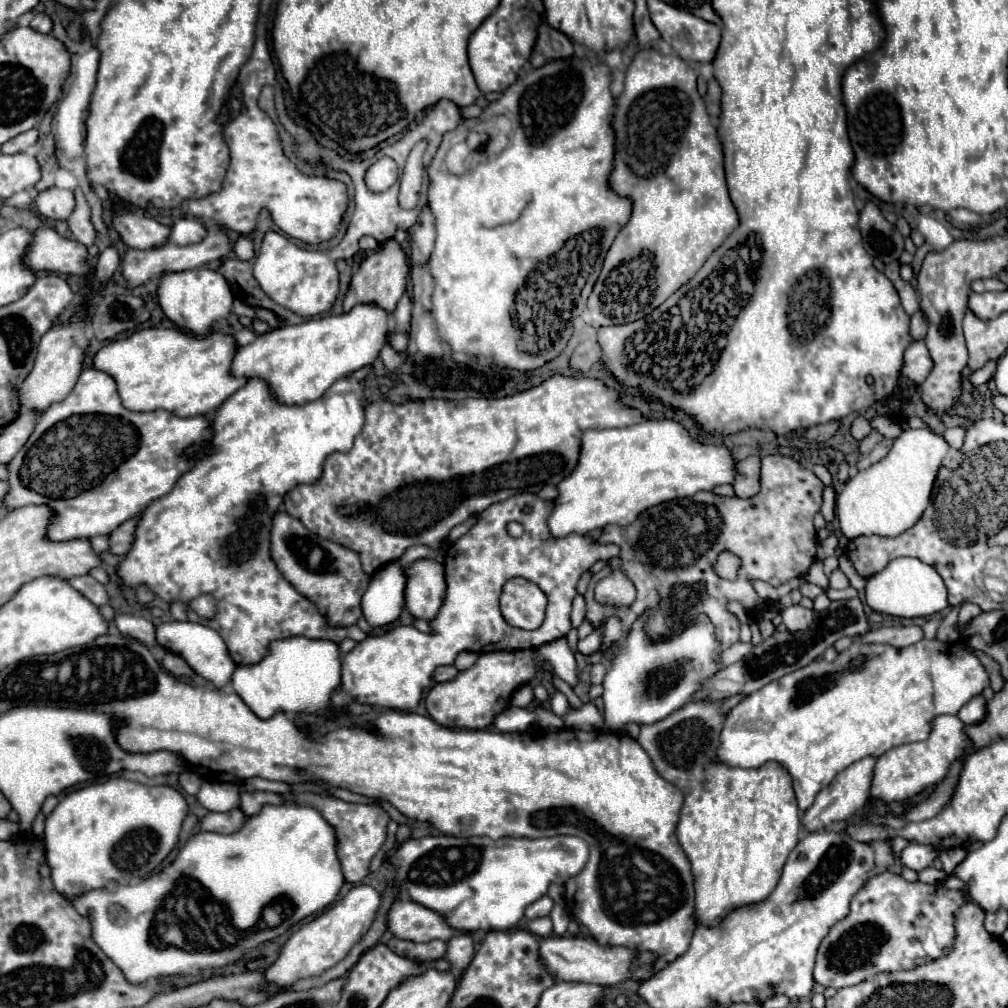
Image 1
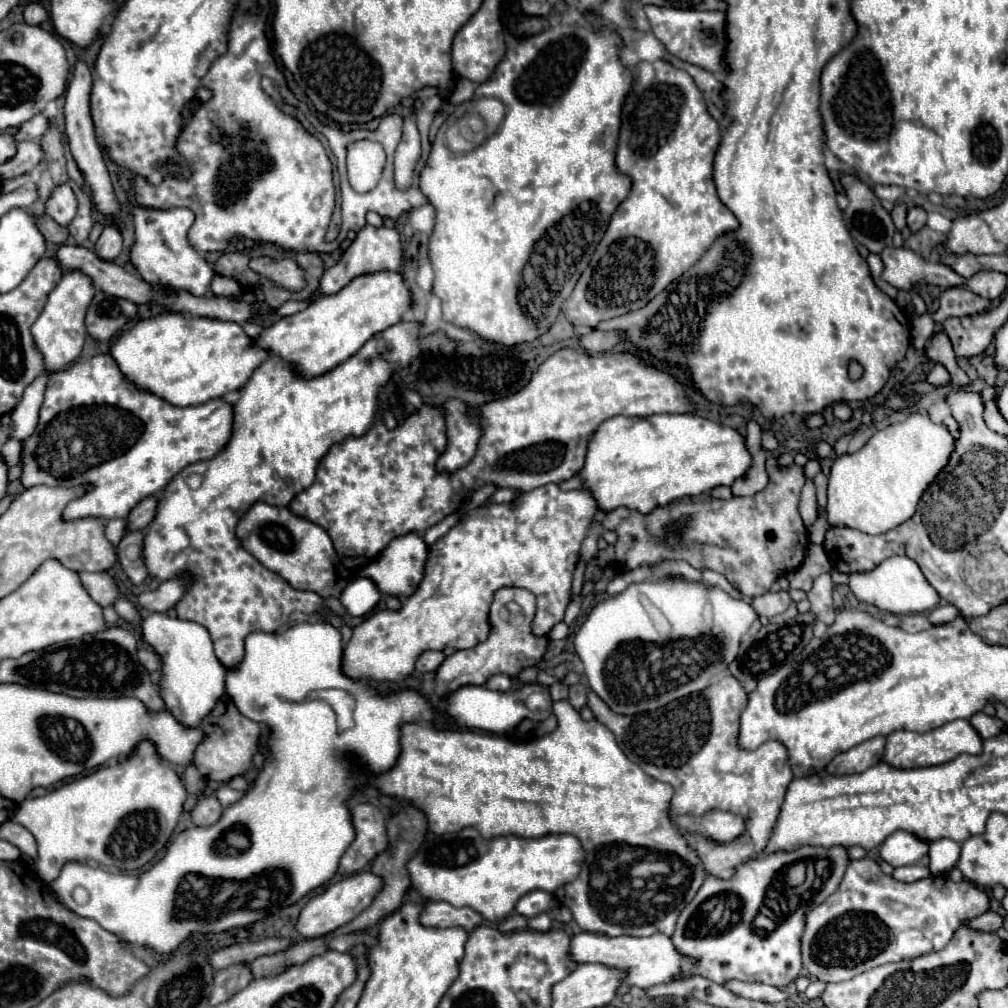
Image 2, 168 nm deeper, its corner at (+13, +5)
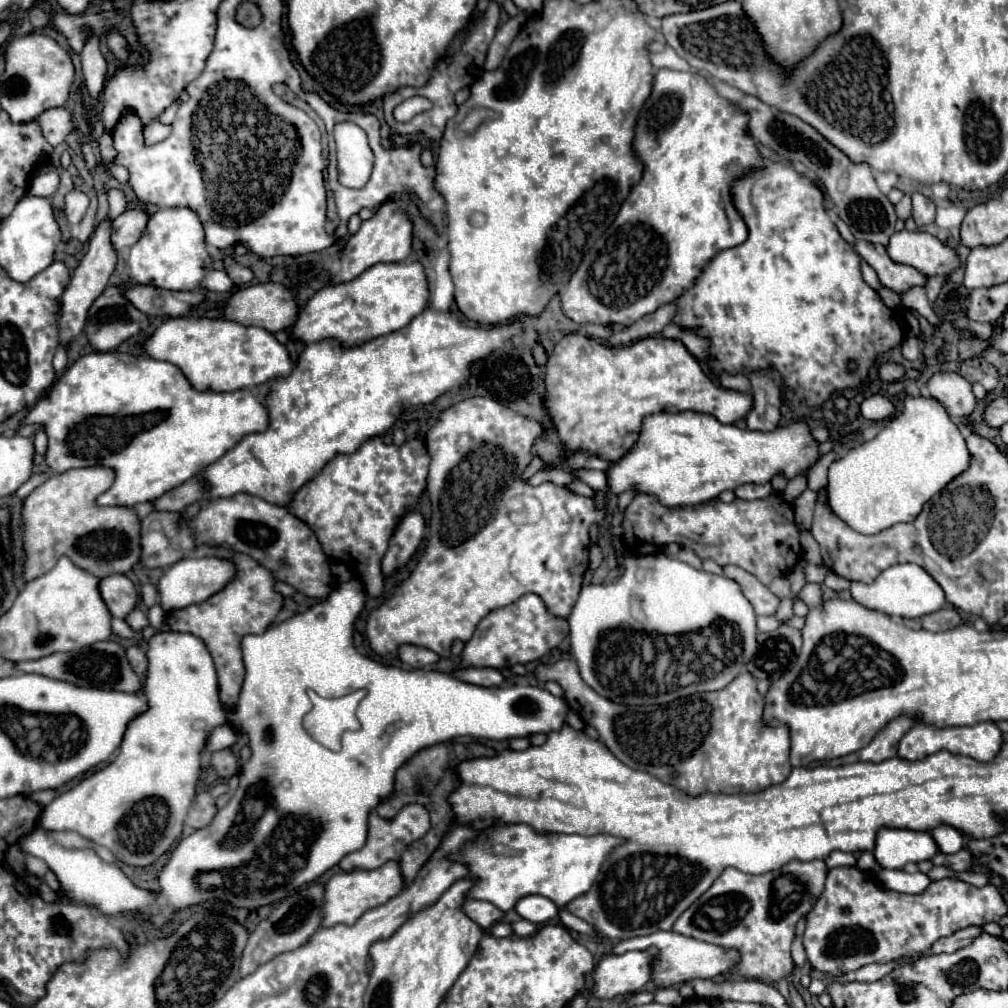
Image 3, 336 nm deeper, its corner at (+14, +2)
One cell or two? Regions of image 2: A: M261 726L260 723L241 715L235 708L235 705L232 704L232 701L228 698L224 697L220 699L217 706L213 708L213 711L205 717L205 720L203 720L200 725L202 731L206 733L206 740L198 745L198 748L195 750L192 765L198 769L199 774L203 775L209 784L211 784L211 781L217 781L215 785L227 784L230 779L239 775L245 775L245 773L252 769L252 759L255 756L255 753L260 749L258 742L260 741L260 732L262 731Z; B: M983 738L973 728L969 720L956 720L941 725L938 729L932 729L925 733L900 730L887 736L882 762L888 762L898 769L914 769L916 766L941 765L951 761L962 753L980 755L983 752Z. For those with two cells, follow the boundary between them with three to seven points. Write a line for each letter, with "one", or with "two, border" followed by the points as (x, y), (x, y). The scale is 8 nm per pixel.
A: one
B: one

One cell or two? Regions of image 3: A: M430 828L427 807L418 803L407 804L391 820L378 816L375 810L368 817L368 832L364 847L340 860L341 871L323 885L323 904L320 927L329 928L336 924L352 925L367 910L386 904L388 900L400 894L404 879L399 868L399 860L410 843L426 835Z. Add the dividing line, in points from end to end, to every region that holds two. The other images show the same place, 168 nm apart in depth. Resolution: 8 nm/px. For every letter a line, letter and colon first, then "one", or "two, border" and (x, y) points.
A: two, border (398, 861), (388, 861), (374, 869), (358, 868), (350, 871), (341, 871)

